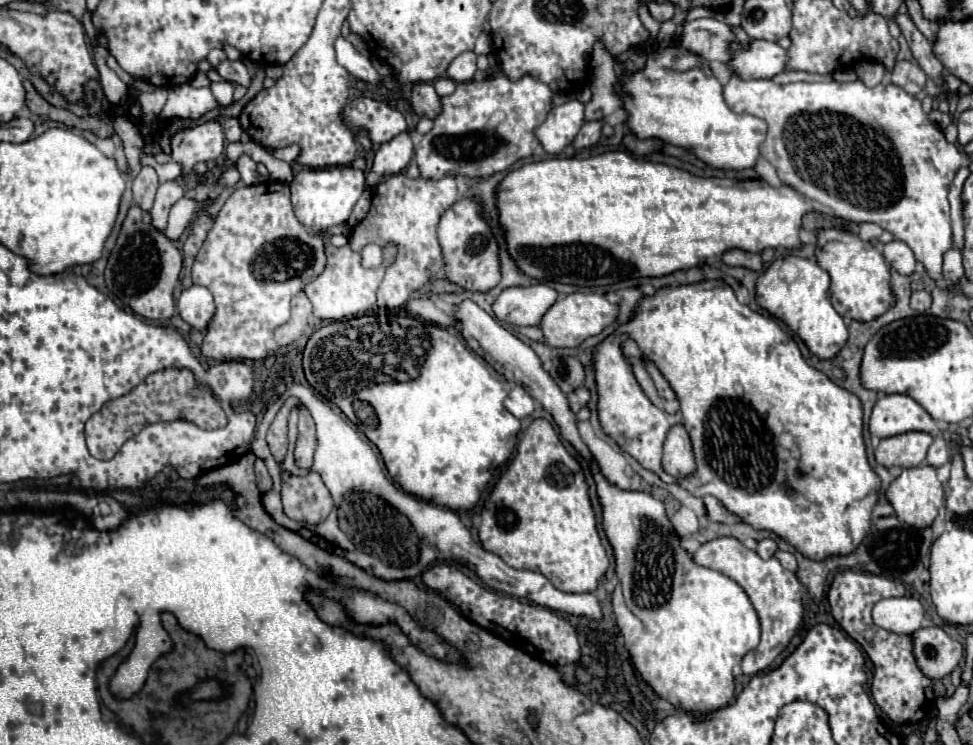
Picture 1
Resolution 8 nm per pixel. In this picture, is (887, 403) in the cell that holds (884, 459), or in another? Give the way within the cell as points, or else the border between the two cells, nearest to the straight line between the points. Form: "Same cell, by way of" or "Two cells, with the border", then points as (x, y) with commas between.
Two cells, with the border (878, 440), (889, 438), (890, 436), (897, 436), (898, 434), (904, 434), (904, 432), (913, 431), (927, 432), (928, 434), (931, 434), (933, 437)

